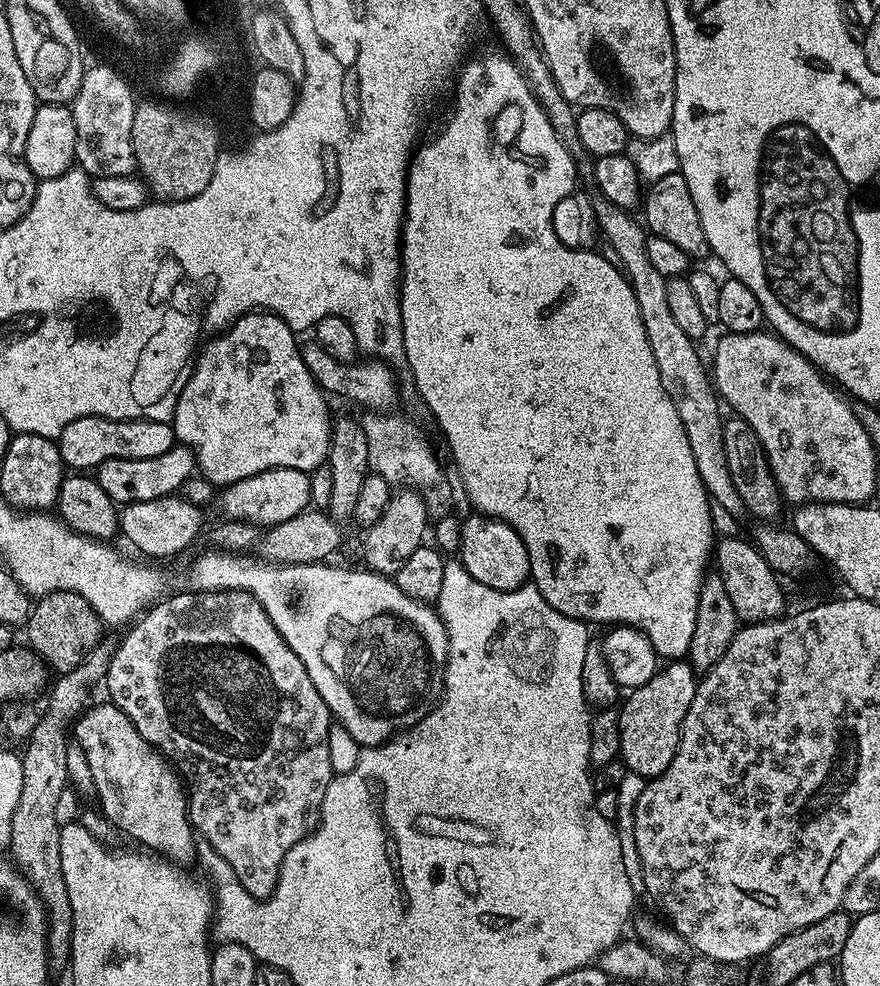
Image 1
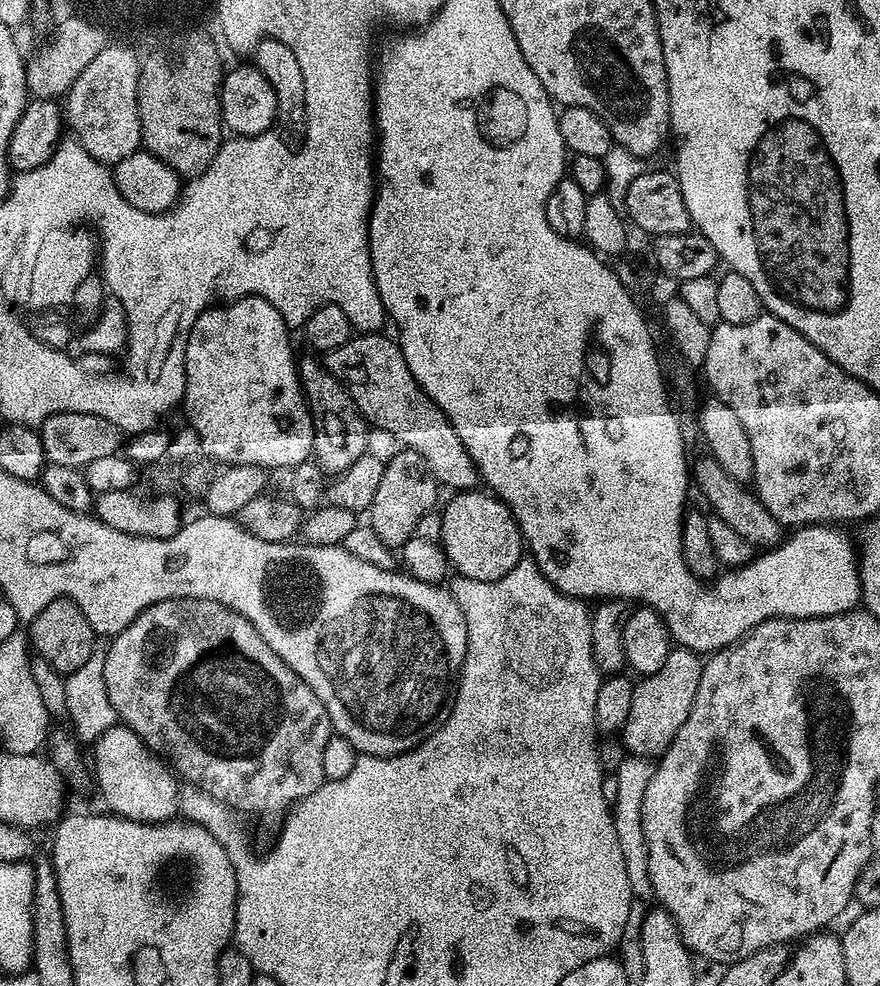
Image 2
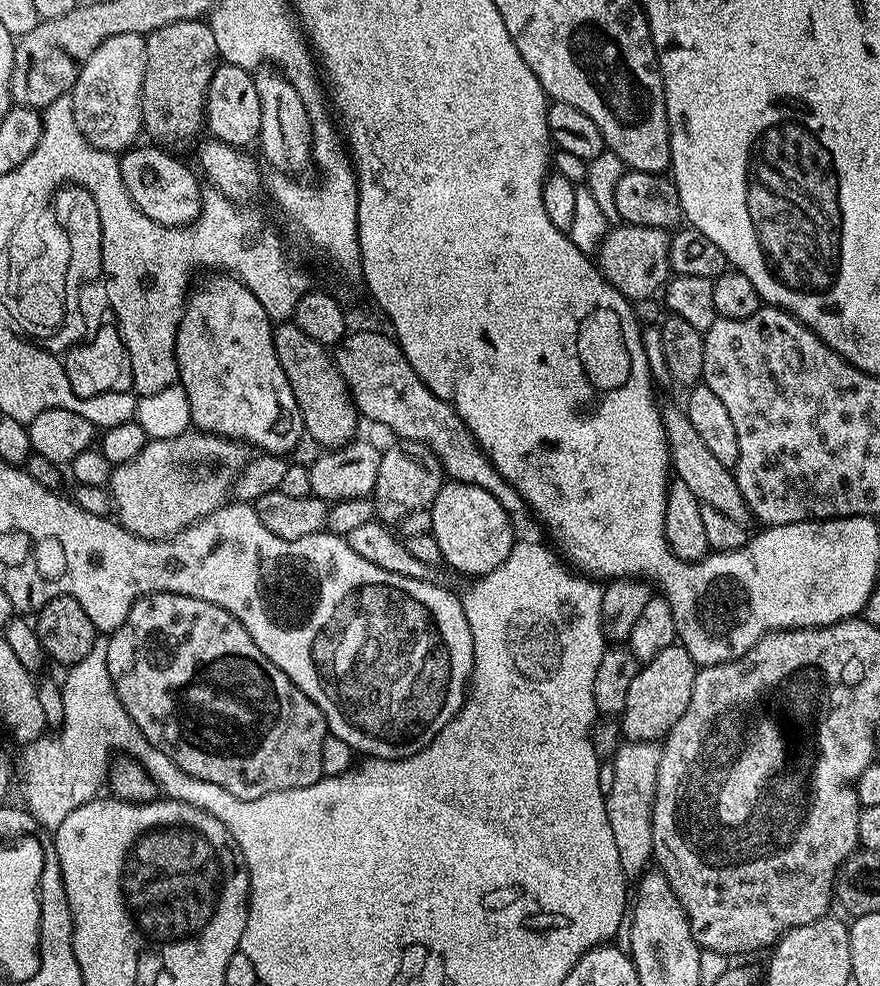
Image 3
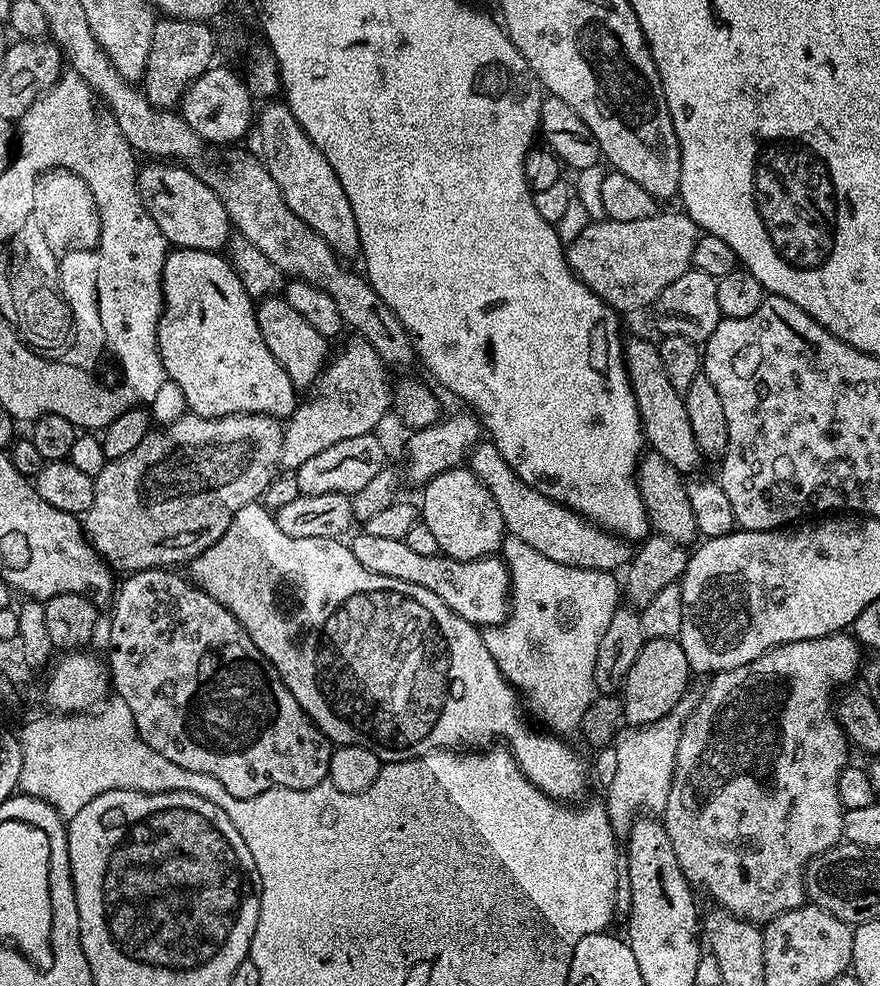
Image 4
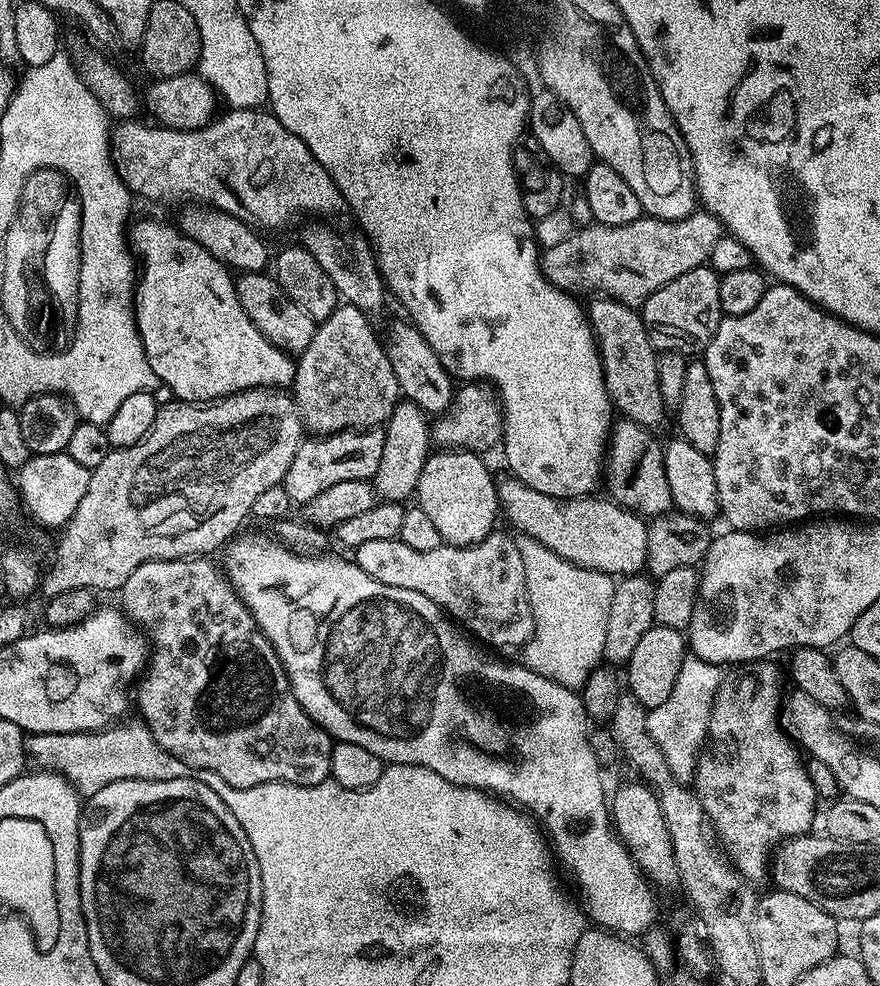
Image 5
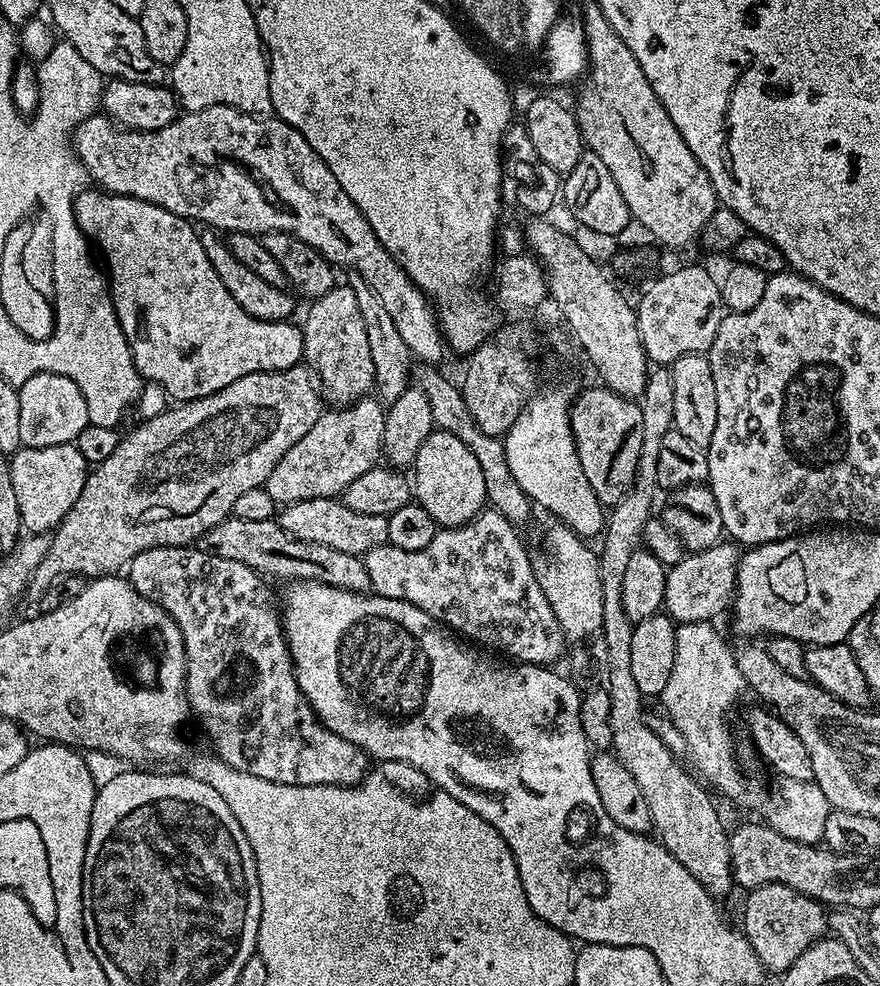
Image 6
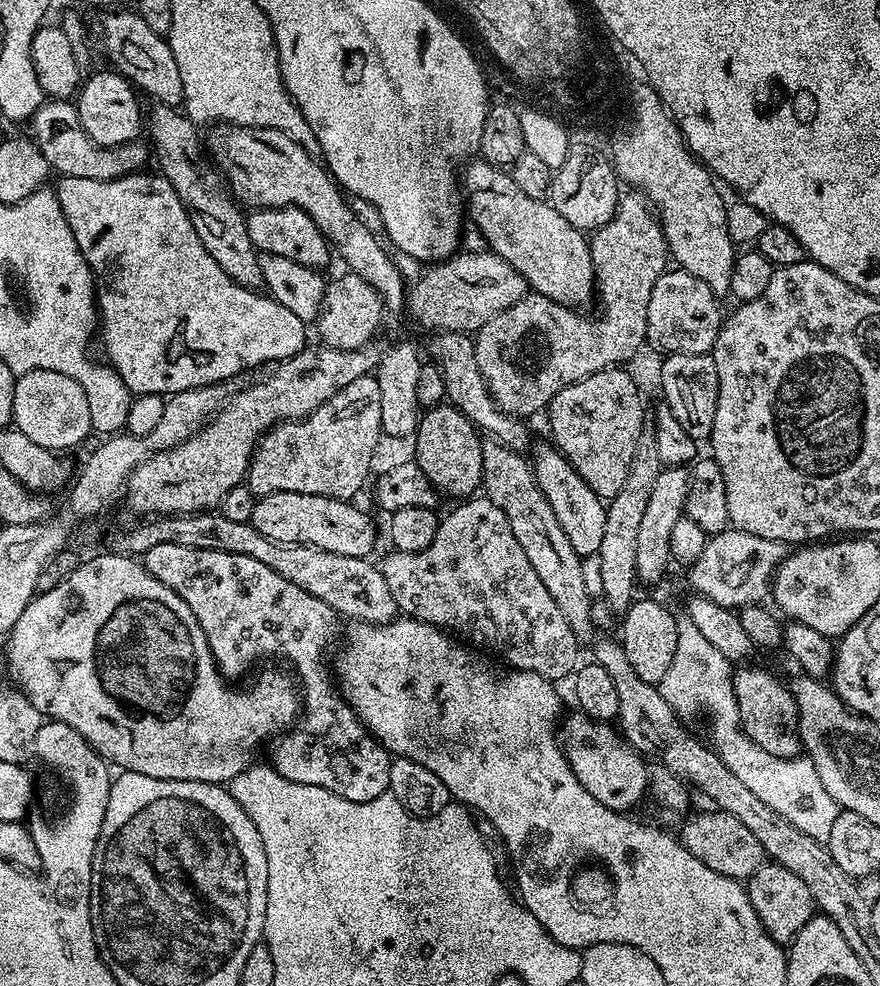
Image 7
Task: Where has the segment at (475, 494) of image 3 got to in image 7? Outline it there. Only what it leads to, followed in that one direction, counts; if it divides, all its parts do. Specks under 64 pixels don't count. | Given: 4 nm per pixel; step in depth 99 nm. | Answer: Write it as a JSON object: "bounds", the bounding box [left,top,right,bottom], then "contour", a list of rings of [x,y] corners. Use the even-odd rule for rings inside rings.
{"bounds":[414,402,482,498],"contour":[[[447,402],[429,407],[420,417],[414,437],[416,456],[414,462],[430,478],[437,493],[456,498],[468,498],[482,484],[482,443],[481,433],[471,420],[467,420],[458,409]]]}

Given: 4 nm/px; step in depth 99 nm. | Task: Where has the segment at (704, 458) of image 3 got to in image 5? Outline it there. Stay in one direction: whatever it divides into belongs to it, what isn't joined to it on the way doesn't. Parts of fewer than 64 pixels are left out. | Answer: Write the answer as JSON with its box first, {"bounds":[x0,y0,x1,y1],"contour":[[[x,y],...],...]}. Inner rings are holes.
{"bounds":[587,298,666,430],"contour":[[[596,298],[592,305],[587,305],[588,325],[596,335],[596,347],[600,349],[600,361],[604,371],[606,390],[611,398],[615,411],[623,419],[638,422],[643,428],[656,430],[664,420],[666,409],[662,402],[662,389],[658,387],[658,353],[650,342],[644,325],[643,315],[633,305],[624,304],[611,298]]]}

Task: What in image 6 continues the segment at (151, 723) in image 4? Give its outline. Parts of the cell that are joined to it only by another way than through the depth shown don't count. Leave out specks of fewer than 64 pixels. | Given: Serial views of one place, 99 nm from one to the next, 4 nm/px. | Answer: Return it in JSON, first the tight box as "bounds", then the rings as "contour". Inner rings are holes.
{"bounds":[126,546,369,786],"contour":[[[162,546],[142,550],[142,554],[135,556],[127,565],[126,578],[138,594],[169,612],[178,630],[182,630],[188,659],[184,693],[188,696],[191,715],[200,719],[200,728],[208,735],[217,760],[234,770],[279,784],[351,786],[364,783],[369,775],[368,753],[331,732],[316,717],[315,710],[298,686],[288,641],[284,639],[282,612],[277,597],[275,600],[271,590],[264,585],[267,584],[265,577],[250,566],[242,566],[242,562],[206,554],[198,546]]]}

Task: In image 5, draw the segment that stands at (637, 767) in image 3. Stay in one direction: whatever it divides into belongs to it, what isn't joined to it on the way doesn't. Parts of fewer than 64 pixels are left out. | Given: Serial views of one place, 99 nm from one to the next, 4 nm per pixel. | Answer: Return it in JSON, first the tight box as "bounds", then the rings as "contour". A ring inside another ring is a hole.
{"bounds":[646,654,726,786],"contour":[[[693,654],[685,655],[682,670],[678,670],[678,679],[674,681],[674,690],[670,690],[670,698],[666,698],[662,706],[647,709],[646,730],[650,738],[654,738],[658,750],[662,750],[668,773],[673,780],[678,780],[685,786],[693,783],[696,761],[706,747],[712,707],[718,690],[726,679],[725,673],[720,672],[723,671],[719,664],[711,664]]]}

